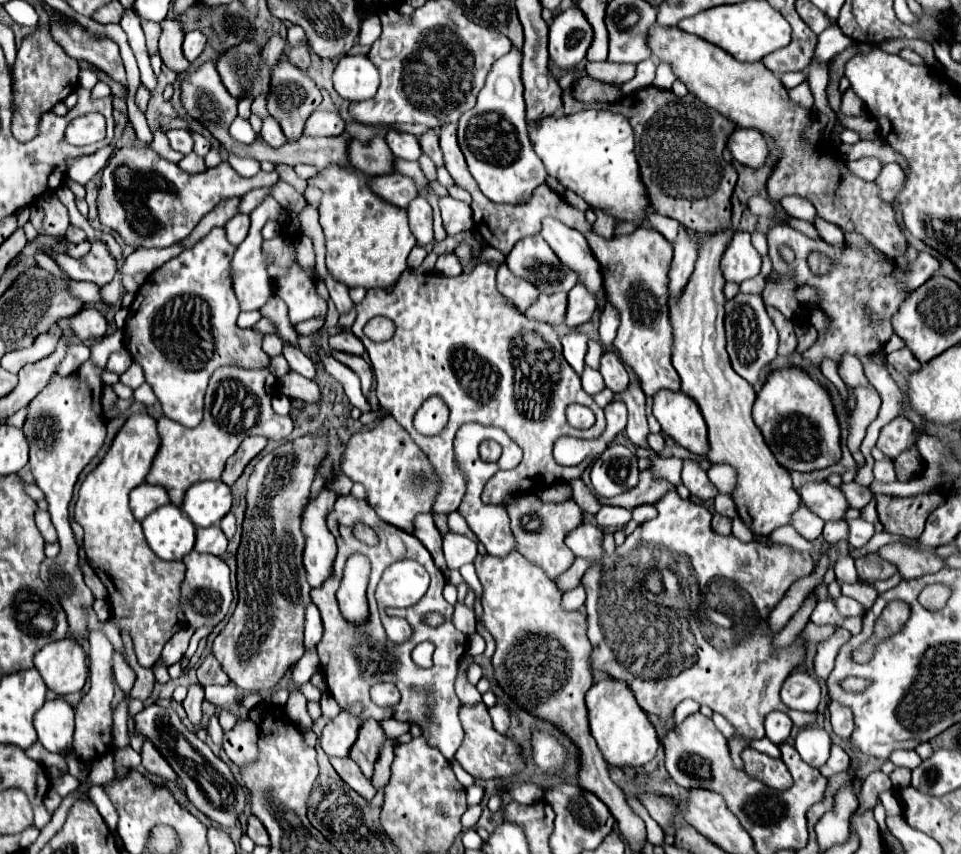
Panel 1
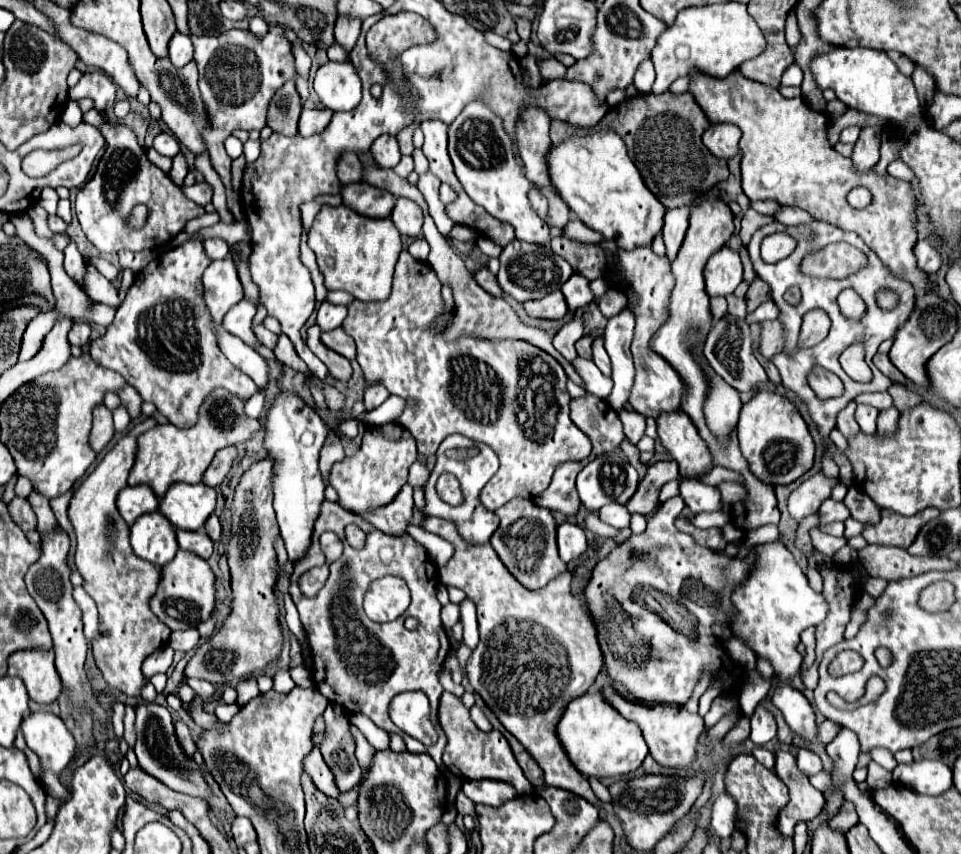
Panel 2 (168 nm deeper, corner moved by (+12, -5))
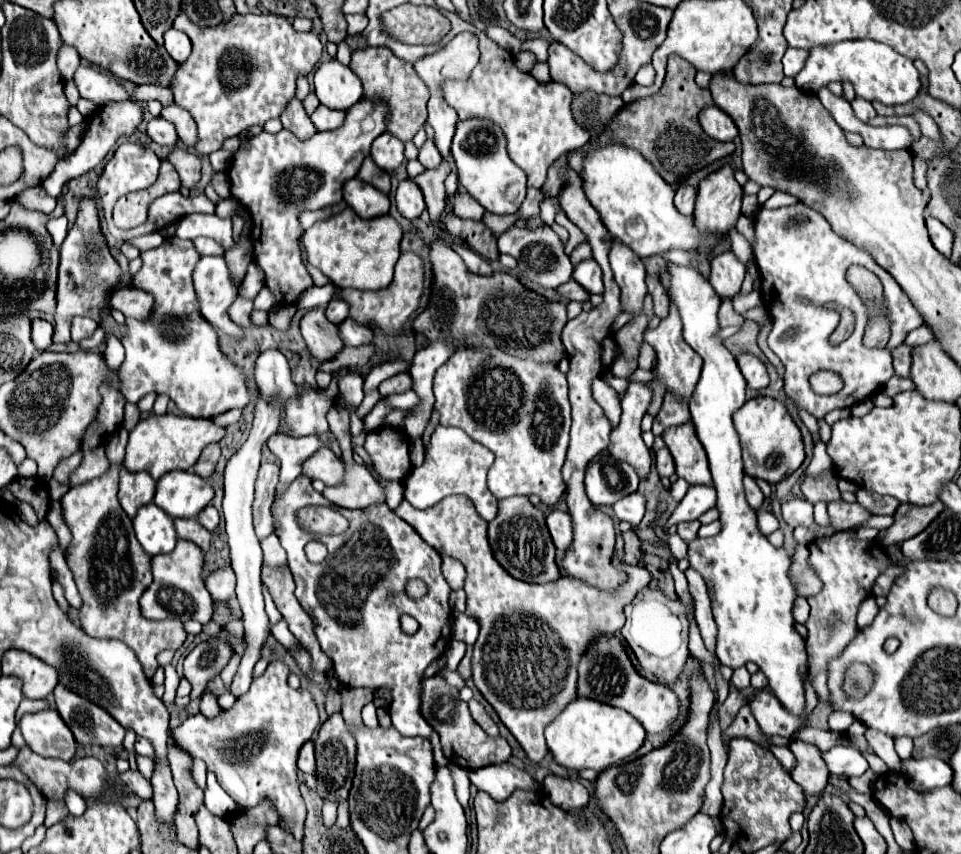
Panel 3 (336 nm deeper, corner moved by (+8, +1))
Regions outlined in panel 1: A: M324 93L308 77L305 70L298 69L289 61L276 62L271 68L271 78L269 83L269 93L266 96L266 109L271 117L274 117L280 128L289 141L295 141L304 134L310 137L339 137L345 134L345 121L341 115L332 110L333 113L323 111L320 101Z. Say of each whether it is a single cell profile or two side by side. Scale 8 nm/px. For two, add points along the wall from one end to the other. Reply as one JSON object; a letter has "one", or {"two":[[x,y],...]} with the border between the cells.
{"A":{"two":[[321,108],[314,110],[305,121],[303,133]]}}

